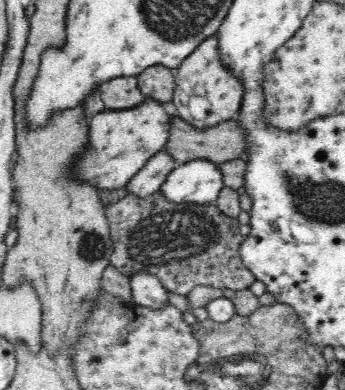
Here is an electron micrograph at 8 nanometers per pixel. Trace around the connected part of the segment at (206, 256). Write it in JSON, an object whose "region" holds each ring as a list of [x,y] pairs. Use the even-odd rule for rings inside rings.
{"region":[[[162,190],[138,197],[130,191],[118,202],[105,204],[106,218],[110,225],[113,251],[110,264],[128,276],[132,271],[148,271],[159,278],[165,289],[178,295],[187,296],[194,286],[212,286],[212,288],[231,288],[234,291],[248,288],[256,282],[256,275],[246,267],[240,246],[244,236],[240,234],[238,217],[226,215],[215,203],[174,202],[168,199]],[[212,274],[241,274],[242,280],[206,280]]]}

